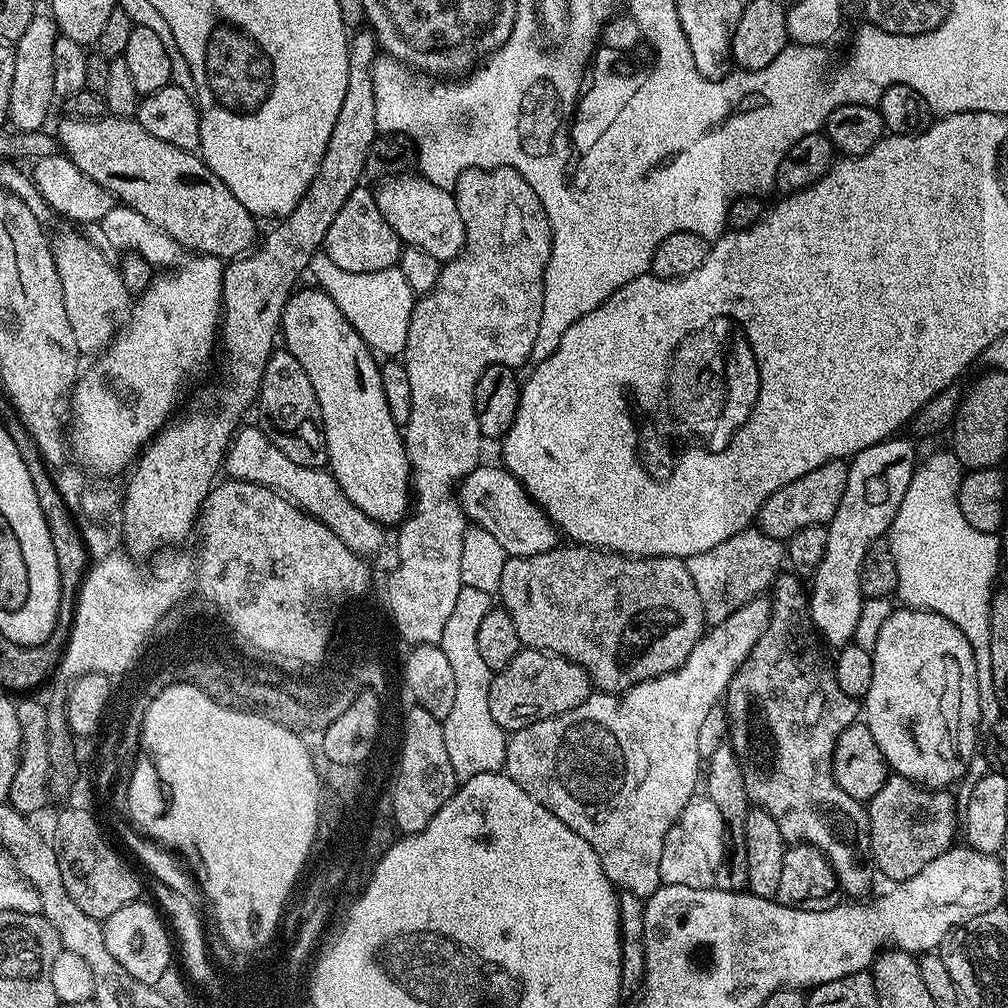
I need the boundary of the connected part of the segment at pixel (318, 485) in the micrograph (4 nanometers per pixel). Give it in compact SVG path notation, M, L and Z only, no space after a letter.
M243 428L233 435L232 442L228 445L228 455L222 465L223 471L233 480L264 481L285 488L284 495L292 503L298 504L303 512L309 512L315 520L330 526L330 530L334 530L334 534L338 534L338 538L342 538L342 542L346 542L346 546L350 546L359 556L372 558L384 544L385 525L362 514L362 510L358 510L358 506L354 506L354 502L346 498L342 486L338 486L328 468L298 466L298 462L290 462L290 458L286 458L286 454L282 454L282 450L278 450L278 446L270 442L270 438L266 438L261 428Z

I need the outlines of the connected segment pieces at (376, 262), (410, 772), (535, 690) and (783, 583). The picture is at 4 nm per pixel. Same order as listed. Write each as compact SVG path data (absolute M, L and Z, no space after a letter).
M361 186L346 198L346 206L338 210L338 218L330 222L330 230L324 239L322 249L334 262L334 266L342 266L342 270L354 270L354 274L370 274L374 270L386 270L399 265L402 241L400 235L382 218L382 210L378 210L376 193L370 187Z
M412 706L408 712L408 717L402 720L402 747L399 753L399 768L396 771L395 784L393 786L393 822L395 827L401 833L411 834L426 830L426 826L430 826L430 822L434 818L434 814L438 814L438 810L442 810L442 806L452 797L458 787L458 781L454 774L454 766L450 766L450 757L446 755L446 738L444 737L444 725L438 718L434 718L434 714L430 714L426 709L419 706Z
M521 647L510 666L493 675L490 714L494 714L494 722L498 722L505 733L511 734L534 722L566 714L566 710L574 710L574 706L582 706L582 702L586 702L586 698L593 695L593 692L593 682L582 666L539 648Z
M795 574L777 575L776 583L770 589L770 599L772 602L772 613L768 618L766 630L755 646L750 650L750 654L746 658L746 662L742 662L742 666L736 671L736 677L728 683L728 691L726 693L726 707L728 713L728 729L730 733L730 743L734 754L738 758L738 766L742 766L742 782L746 784L746 794L749 801L755 807L764 808L766 814L770 814L770 818L774 818L774 822L778 822L778 830L782 834L785 842L792 844L809 844L814 846L826 859L830 862L830 866L834 870L834 874L838 878L841 889L845 893L848 892L849 897L860 898L864 891L872 884L872 872L874 876L874 864L870 859L872 847L870 846L870 826L868 825L868 809L861 801L850 798L850 794L846 794L846 790L842 790L842 786L838 786L838 782L832 773L832 755L836 749L836 740L845 732L852 724L857 723L858 717L861 715L862 708L857 700L850 698L850 694L845 694L842 686L838 686L836 681L836 670L830 656L827 656L825 645L822 643L822 637L816 631L816 627L812 625L812 619L808 613L808 592L802 585L801 577Z

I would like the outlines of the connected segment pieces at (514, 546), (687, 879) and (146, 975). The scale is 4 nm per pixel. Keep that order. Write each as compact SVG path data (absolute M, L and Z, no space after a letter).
M477 466L465 480L458 485L458 499L464 515L475 527L494 534L494 538L509 556L533 556L549 552L557 547L558 529L552 523L547 512L541 510L529 496L520 479L512 475L507 468L484 468Z
M707 794L693 796L674 826L670 826L670 834L666 834L666 842L662 846L661 881L674 886L713 887L714 874L718 874L725 847L726 829L718 806L710 802Z
M144 903L127 904L122 910L110 914L110 918L103 921L104 937L106 950L110 950L110 955L130 973L130 978L156 986L172 964L174 940L165 917L151 903Z

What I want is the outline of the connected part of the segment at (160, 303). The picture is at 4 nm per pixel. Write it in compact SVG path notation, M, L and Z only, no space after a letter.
M196 254L188 259L175 270L157 275L149 287L135 297L126 319L108 347L89 363L93 363L89 368L87 365L83 369L70 393L70 452L85 473L116 476L124 467L127 469L177 411L176 399L180 396L179 388L184 379L191 372L198 371L211 358L212 347L215 344L217 347L225 265L219 256Z

